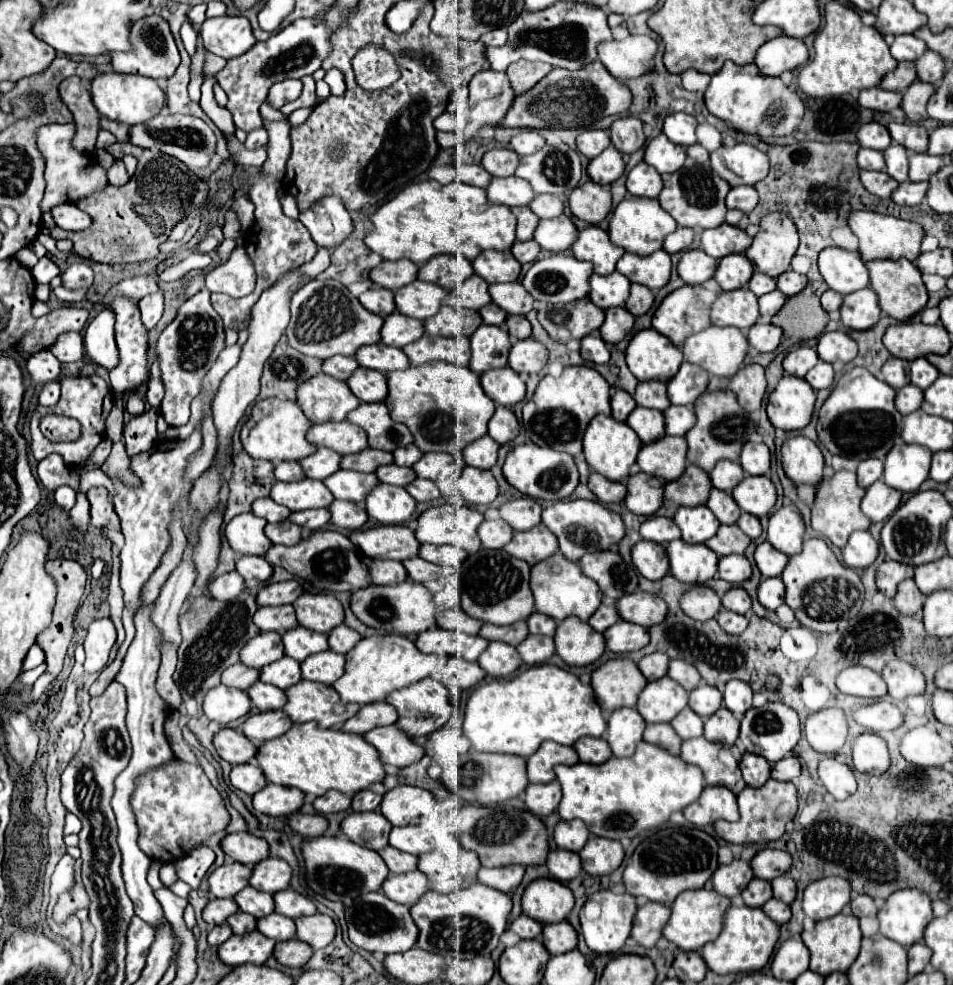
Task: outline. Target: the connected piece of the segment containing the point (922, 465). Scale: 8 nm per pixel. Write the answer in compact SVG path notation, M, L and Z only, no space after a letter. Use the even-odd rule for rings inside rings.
M898 443L884 461L884 483L892 489L914 493L930 473L932 453L928 447Z

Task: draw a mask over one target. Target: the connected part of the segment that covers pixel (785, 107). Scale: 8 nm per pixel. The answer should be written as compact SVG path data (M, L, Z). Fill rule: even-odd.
M724 63L724 67L716 75L712 75L712 83L706 89L704 99L708 111L714 117L726 121L732 129L740 133L758 135L762 139L794 133L806 111L794 87L784 85L780 77L762 75L754 63L742 67L736 63Z

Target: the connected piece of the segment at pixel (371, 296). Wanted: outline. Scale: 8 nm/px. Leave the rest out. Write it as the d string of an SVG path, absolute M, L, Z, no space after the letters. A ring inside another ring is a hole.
M372 287L366 293L358 297L358 301L372 313L380 317L388 317L396 307L394 307L394 293L384 287Z

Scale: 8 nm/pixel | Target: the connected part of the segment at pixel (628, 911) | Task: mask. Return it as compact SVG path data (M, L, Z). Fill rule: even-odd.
M598 891L580 909L580 923L582 923L582 933L588 943L588 947L596 953L618 953L626 939L630 937L632 931L632 921L636 913L636 899L628 893L616 895L612 891Z

